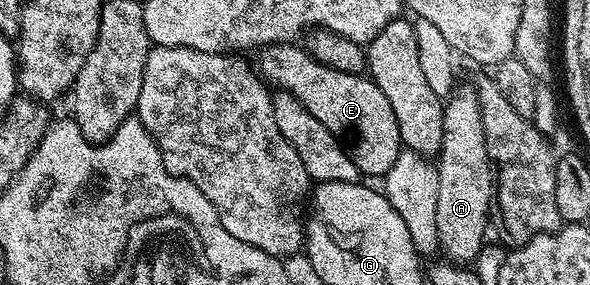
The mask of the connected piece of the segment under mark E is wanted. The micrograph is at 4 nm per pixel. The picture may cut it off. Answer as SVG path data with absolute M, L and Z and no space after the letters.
M284 42L262 49L258 53L257 71L259 75L268 85L279 84L275 86L297 97L305 106L305 110L309 110L309 114L313 118L317 118L317 122L321 122L321 126L325 126L325 130L329 130L341 141L343 147L347 149L347 155L357 165L364 177L386 177L387 171L391 169L393 162L397 162L401 151L397 118L393 114L393 106L389 106L389 98L385 98L385 94L381 94L381 90L375 85L374 80L366 75L333 70L314 60L306 47L294 48L295 46L294 43Z

